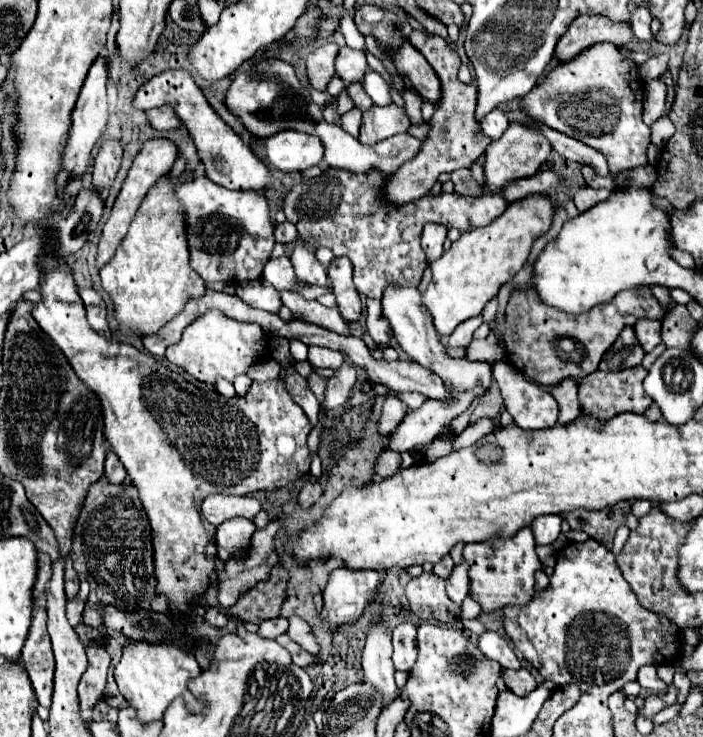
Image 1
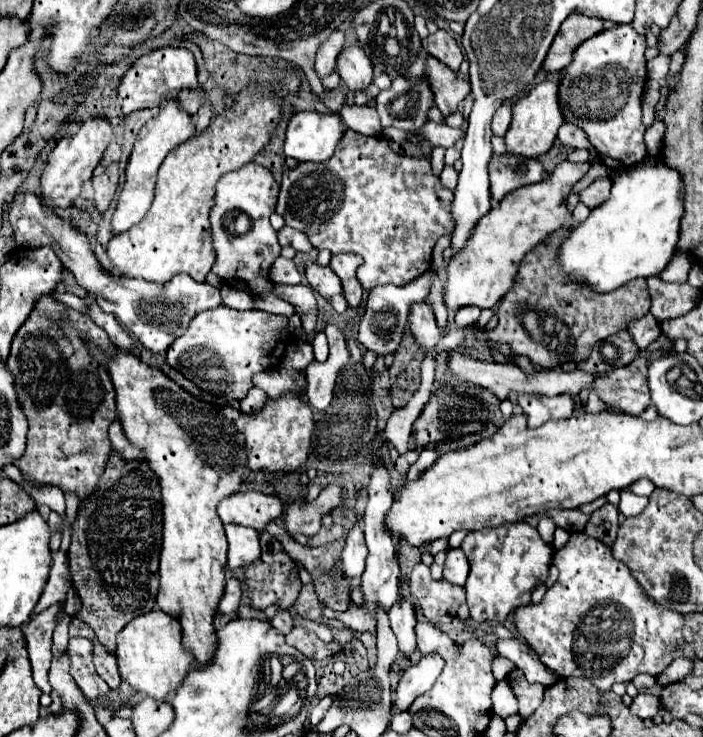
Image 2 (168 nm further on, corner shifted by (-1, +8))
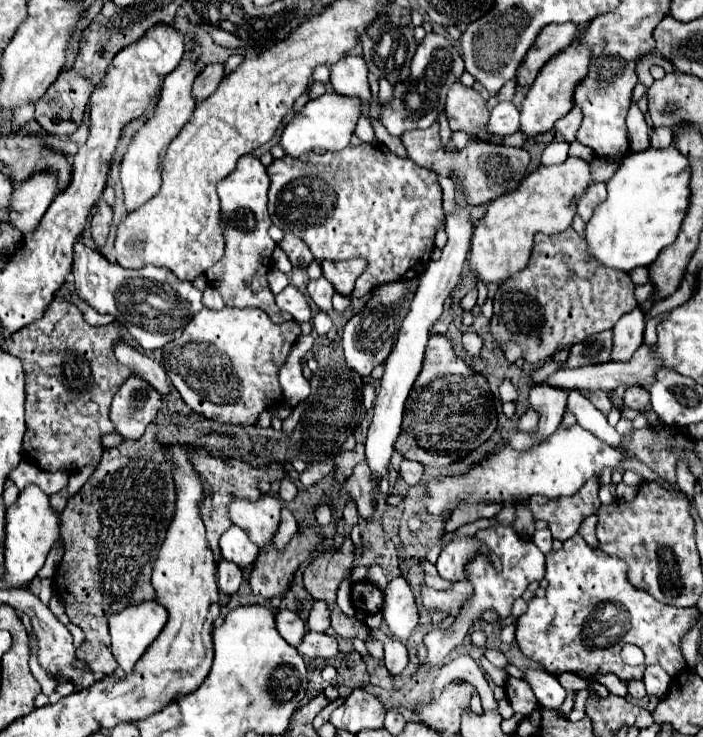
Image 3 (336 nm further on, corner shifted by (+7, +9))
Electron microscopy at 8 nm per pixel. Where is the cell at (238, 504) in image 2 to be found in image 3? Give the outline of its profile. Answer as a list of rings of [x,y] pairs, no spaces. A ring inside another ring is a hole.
[[[261,495],[259,501],[233,501],[229,505],[231,521],[241,527],[247,537],[263,549],[279,529],[281,521],[281,501],[271,495]]]

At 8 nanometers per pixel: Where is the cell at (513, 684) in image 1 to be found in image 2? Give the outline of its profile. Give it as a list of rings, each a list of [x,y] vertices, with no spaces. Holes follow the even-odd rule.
[[[513,670],[509,676],[507,676],[507,682],[511,684],[517,700],[519,700],[519,716],[521,718],[527,718],[531,716],[539,702],[543,700],[543,692],[545,692],[545,686],[543,684],[531,684],[527,682],[525,674],[521,670]]]

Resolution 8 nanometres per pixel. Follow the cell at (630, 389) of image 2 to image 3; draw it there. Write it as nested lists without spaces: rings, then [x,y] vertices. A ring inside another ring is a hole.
[[[633,385],[633,387],[629,387],[627,391],[625,391],[625,397],[623,397],[625,401],[627,401],[627,405],[631,407],[631,409],[637,409],[637,411],[641,411],[641,409],[645,409],[645,407],[649,407],[649,391],[645,391],[643,387],[637,387],[637,385]]]

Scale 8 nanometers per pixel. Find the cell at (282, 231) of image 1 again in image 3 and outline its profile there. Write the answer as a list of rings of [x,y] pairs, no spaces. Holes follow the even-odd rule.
[[[291,233],[285,235],[285,239],[279,243],[279,247],[285,251],[285,255],[293,263],[293,267],[307,267],[313,261],[313,253],[307,249],[307,245]]]

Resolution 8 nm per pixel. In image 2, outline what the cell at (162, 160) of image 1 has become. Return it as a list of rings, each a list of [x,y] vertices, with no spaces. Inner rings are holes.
[[[169,100],[167,106],[161,110],[159,116],[151,118],[141,130],[139,136],[135,140],[135,148],[131,152],[129,164],[127,164],[127,176],[125,176],[125,184],[121,190],[121,196],[117,200],[117,208],[113,212],[111,218],[111,228],[113,234],[123,234],[129,228],[133,228],[149,210],[151,202],[153,202],[153,190],[155,190],[155,180],[157,180],[157,170],[161,166],[161,162],[165,160],[165,156],[177,148],[179,144],[187,142],[187,138],[191,138],[195,134],[195,126],[191,122],[191,116],[183,114],[183,110],[179,110],[179,106],[175,106],[175,100]]]

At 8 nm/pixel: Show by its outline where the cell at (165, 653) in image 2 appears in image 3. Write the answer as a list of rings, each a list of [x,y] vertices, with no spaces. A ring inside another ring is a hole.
[[[143,601],[143,605],[131,605],[119,613],[109,615],[109,631],[111,631],[111,649],[113,655],[123,669],[123,673],[131,673],[143,651],[157,639],[161,629],[167,623],[167,609],[157,601]]]

